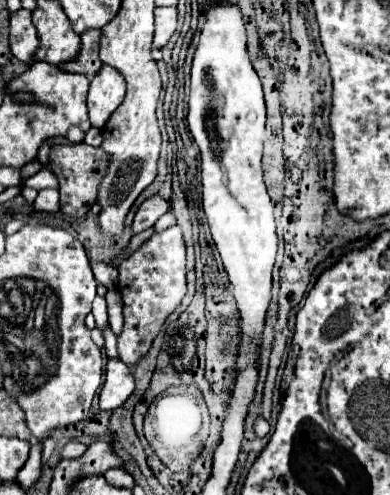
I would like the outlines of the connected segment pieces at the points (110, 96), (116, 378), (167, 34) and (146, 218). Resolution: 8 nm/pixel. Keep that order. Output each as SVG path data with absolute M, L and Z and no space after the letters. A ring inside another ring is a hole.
M102 66L102 72L98 72L88 90L88 118L90 124L98 130L106 126L106 120L110 120L112 112L122 104L126 94L126 80L110 68Z
M108 360L104 386L100 390L100 408L102 410L116 410L120 408L130 394L134 392L134 376L122 360Z
M156 8L156 32L154 32L154 48L162 48L168 44L172 34L176 32L176 22L178 22L178 10L172 8Z
M154 194L152 198L148 198L146 202L142 202L142 206L138 208L136 216L134 216L134 224L132 224L132 232L138 234L150 226L156 224L156 220L166 214L170 210L170 202L164 200L160 194Z

